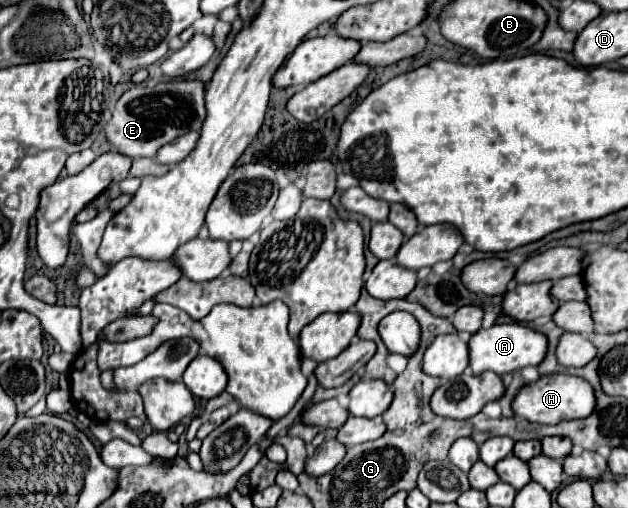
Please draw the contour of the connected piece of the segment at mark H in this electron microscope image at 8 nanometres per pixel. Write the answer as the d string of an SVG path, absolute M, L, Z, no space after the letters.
M559 373L559 375L543 375L537 381L523 385L519 389L519 393L515 395L511 407L513 407L515 415L519 415L531 423L557 425L567 419L581 419L585 415L591 415L593 403L595 403L593 389L589 387L589 383L585 379L567 375L567 373Z

